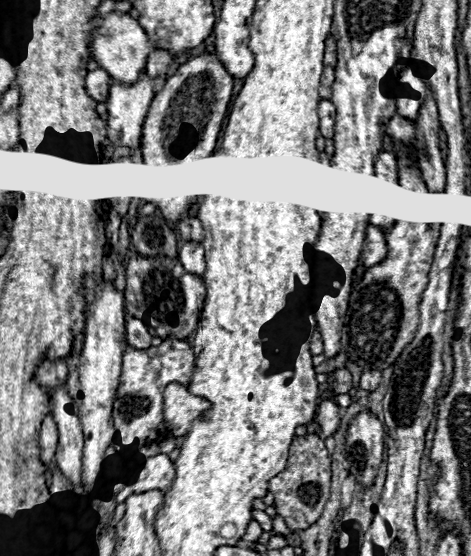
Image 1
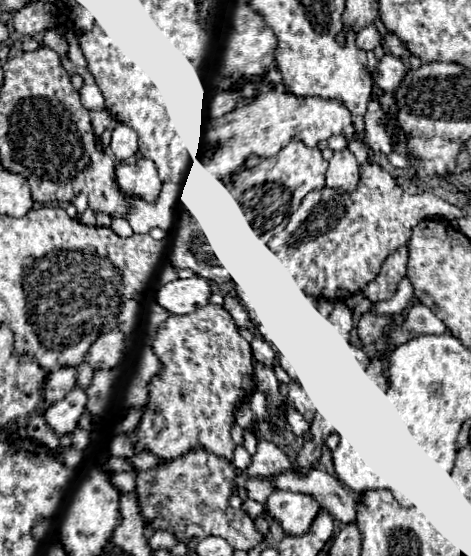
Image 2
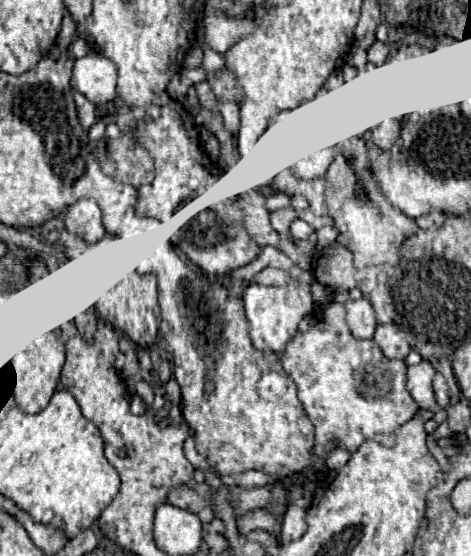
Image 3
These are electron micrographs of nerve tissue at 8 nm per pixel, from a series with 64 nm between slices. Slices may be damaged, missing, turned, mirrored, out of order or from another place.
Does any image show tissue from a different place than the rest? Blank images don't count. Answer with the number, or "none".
1

